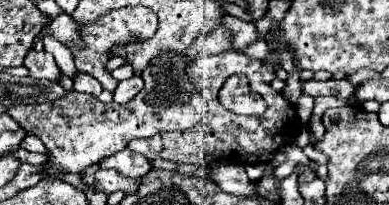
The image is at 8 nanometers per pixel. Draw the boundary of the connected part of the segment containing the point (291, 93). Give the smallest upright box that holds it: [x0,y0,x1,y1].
[281,66,301,103]

